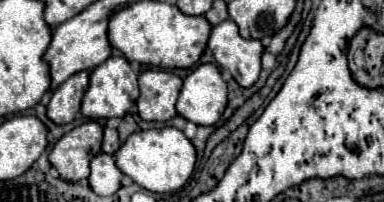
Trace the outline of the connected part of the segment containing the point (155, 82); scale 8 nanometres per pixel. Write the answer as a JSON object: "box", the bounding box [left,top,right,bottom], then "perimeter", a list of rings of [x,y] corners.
{"box":[139,69,181,121],"perimeter":[[[147,69],[139,75],[139,117],[145,121],[169,121],[177,115],[175,101],[181,91],[181,79],[163,69]]]}

